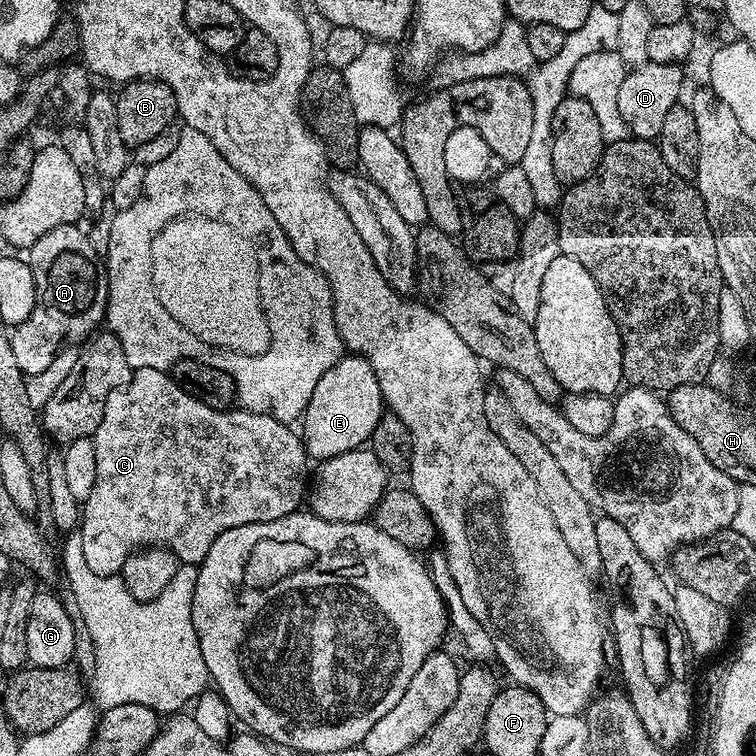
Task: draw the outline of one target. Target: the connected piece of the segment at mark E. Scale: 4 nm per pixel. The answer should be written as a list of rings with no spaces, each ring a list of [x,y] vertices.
[[[345,354],[338,362],[334,362],[334,366],[330,366],[330,370],[326,370],[326,374],[322,374],[322,378],[318,378],[318,386],[314,386],[314,394],[310,394],[310,402],[302,417],[304,448],[313,461],[321,462],[367,445],[372,439],[374,426],[378,426],[380,417],[385,411],[386,405],[380,393],[378,378],[370,362],[355,354]]]

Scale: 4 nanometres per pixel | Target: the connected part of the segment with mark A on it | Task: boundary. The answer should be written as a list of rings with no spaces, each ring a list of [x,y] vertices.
[[[63,224],[42,234],[27,249],[26,259],[34,274],[36,305],[26,322],[11,329],[14,359],[25,377],[42,374],[61,348],[87,341],[105,323],[108,273],[95,256],[91,238],[76,224]]]

